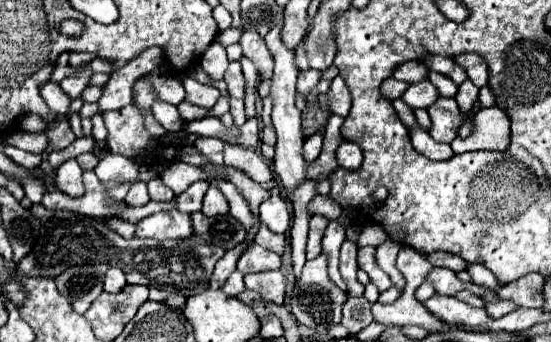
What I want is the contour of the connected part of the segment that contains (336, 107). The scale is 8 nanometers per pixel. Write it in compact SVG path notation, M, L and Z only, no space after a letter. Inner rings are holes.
M337 75L331 83L331 89L329 89L329 105L333 109L335 115L347 115L349 109L351 109L351 95L349 95L349 89L343 81L341 75Z

